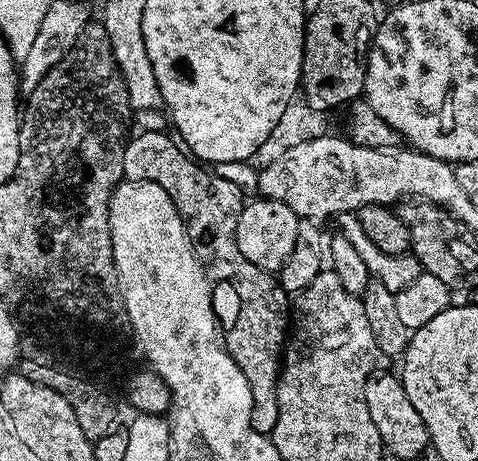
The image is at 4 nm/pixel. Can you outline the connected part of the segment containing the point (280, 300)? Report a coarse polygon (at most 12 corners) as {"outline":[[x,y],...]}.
{"outline":[[133,134],[125,180],[162,185],[211,280],[252,428],[278,422],[290,299],[236,244],[246,199],[171,134]]}

